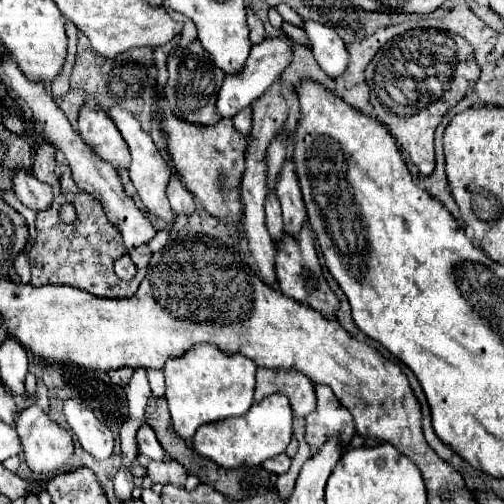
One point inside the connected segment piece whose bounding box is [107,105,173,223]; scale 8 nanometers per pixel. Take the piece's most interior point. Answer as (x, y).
(149, 173)

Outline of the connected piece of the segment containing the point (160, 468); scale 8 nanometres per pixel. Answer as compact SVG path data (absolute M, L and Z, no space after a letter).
M151 461L147 465L147 477L153 483L161 485L175 485L175 487L185 487L187 471L181 463L177 461Z

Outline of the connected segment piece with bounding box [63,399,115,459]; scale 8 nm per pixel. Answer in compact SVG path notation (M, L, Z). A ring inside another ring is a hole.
M67 399L63 411L73 435L87 453L91 453L95 459L111 457L115 437L111 429L101 419L97 419L91 409L79 405L73 399Z

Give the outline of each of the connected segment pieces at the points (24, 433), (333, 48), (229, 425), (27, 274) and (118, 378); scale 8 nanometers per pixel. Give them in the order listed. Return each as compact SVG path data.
M33 405L33 407L25 407L23 411L19 411L15 415L15 431L21 439L23 445L23 453L25 453L25 461L31 467L31 471L35 473L49 473L55 469L63 469L71 465L71 457L73 457L73 437L67 429L59 427L55 421L49 419L49 415Z
M305 21L305 33L313 45L313 55L319 67L331 77L337 79L347 71L349 53L335 29L325 27L315 21Z
M269 395L261 403L253 403L245 415L221 419L207 423L197 429L193 437L193 447L199 455L219 463L221 467L241 467L241 465L261 465L263 461L283 453L293 435L293 411L285 395Z
M21 253L13 261L13 269L21 277L22 284L29 284L31 279L31 266L26 254Z
M121 367L121 369L115 369L115 371L109 371L109 377L111 377L113 383L125 387L127 379L131 379L131 371L133 371L131 367Z

